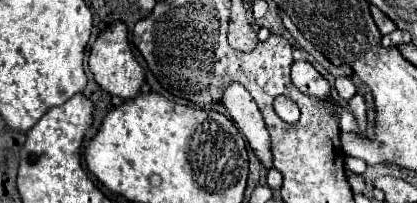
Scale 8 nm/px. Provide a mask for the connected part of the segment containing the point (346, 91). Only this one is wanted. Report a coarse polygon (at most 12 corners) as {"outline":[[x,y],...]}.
{"outline":[[336,78],[334,88],[342,100],[354,96],[350,78]]}

